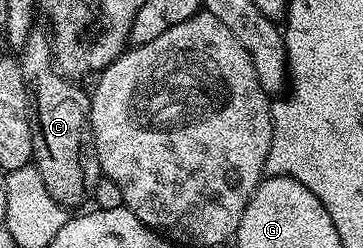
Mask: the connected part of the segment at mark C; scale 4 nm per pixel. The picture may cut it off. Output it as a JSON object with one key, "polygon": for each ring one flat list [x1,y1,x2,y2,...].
{"polygon":[[43,26,33,27,30,37,26,37,26,45,19,52,18,62,22,81,26,85,28,105,32,109,32,158,38,173,42,173,42,185,46,185,50,197,58,201,65,209,80,209,89,202,94,185,101,179,100,166,96,153,92,149,92,126,88,124,90,105,89,92,79,87,79,82,61,73,52,54,52,41,49,32]]}

